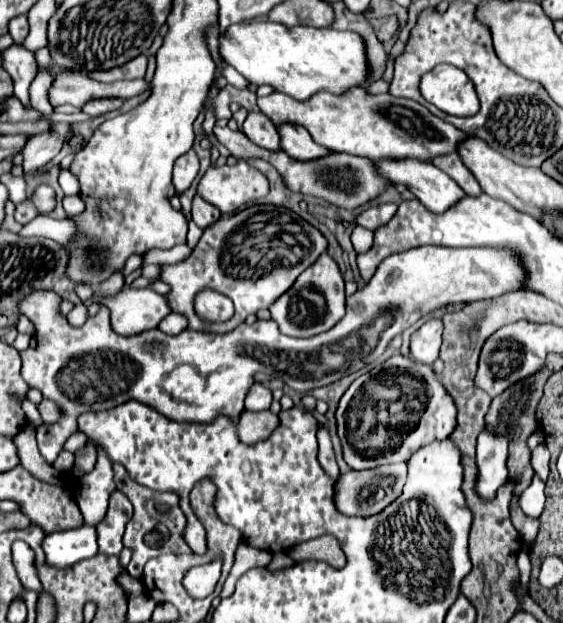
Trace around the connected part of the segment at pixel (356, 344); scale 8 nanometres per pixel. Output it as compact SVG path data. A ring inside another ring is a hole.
M424 245L398 255L388 257L376 271L376 275L354 295L346 299L346 315L326 333L316 337L300 339L288 337L280 333L276 321L256 321L254 325L240 323L234 331L226 335L214 333L198 333L198 331L182 331L178 335L166 335L160 329L148 329L140 335L118 335L110 325L108 307L100 307L100 311L86 321L86 325L72 327L68 319L60 313L62 299L56 293L36 291L20 301L18 309L24 313L36 327L34 339L22 355L22 377L30 387L42 391L44 399L50 399L60 409L60 420L54 425L43 424L36 428L36 439L40 453L50 465L56 461L64 443L79 431L77 417L86 411L112 409L124 401L136 399L146 403L174 421L194 421L194 423L210 423L216 415L240 415L244 407L244 397L254 385L254 373L266 371L272 375L280 375L284 383L300 393L308 393L310 389L330 385L364 365L374 363L388 343L400 335L404 329L414 325L420 317L432 313L438 307L454 305L454 303L470 303L480 299L492 299L506 291L516 291L524 283L524 269L518 257L506 249L452 249L452 247L436 247Z

